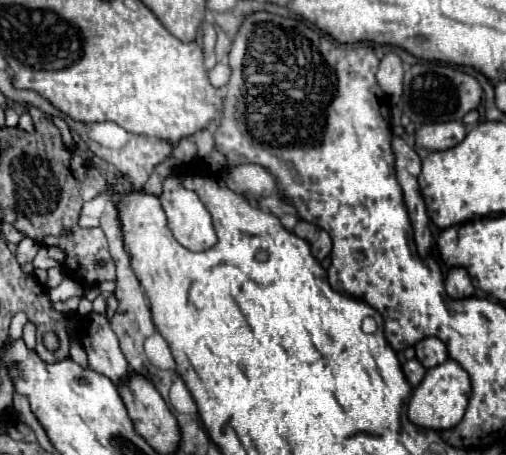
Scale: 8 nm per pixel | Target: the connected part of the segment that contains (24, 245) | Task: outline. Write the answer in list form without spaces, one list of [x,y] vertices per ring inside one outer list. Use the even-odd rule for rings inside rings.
[[[25,237],[19,245],[17,245],[17,261],[19,263],[31,263],[33,261],[33,257],[35,257],[35,253],[37,253],[37,249],[39,249],[39,245],[33,241],[33,239],[29,239],[29,237]]]

